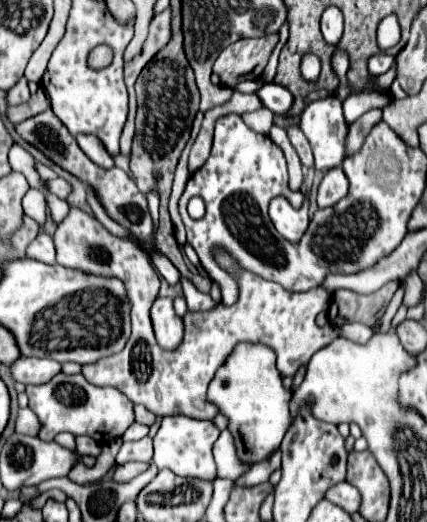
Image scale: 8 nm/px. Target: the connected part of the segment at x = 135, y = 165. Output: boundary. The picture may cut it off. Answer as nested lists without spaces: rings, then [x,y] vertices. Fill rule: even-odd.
[[[172,35],[170,43],[166,43],[164,49],[160,49],[152,63],[142,69],[136,81],[136,99],[138,99],[138,111],[136,111],[136,135],[132,143],[132,159],[130,159],[130,171],[134,175],[136,185],[144,195],[150,191],[156,191],[160,195],[160,227],[156,233],[156,243],[160,251],[174,263],[174,267],[186,275],[191,283],[202,293],[208,294],[212,287],[212,281],[208,277],[194,277],[188,271],[184,257],[180,253],[180,247],[174,237],[174,227],[168,215],[168,197],[170,197],[170,187],[172,187],[172,177],[174,169],[178,163],[178,157],[188,143],[190,129],[194,115],[198,113],[198,103],[200,103],[200,93],[194,83],[194,73],[190,71],[190,65],[184,57],[182,49],[182,39],[176,39]],[[154,173],[160,173],[162,179],[156,181]]]

